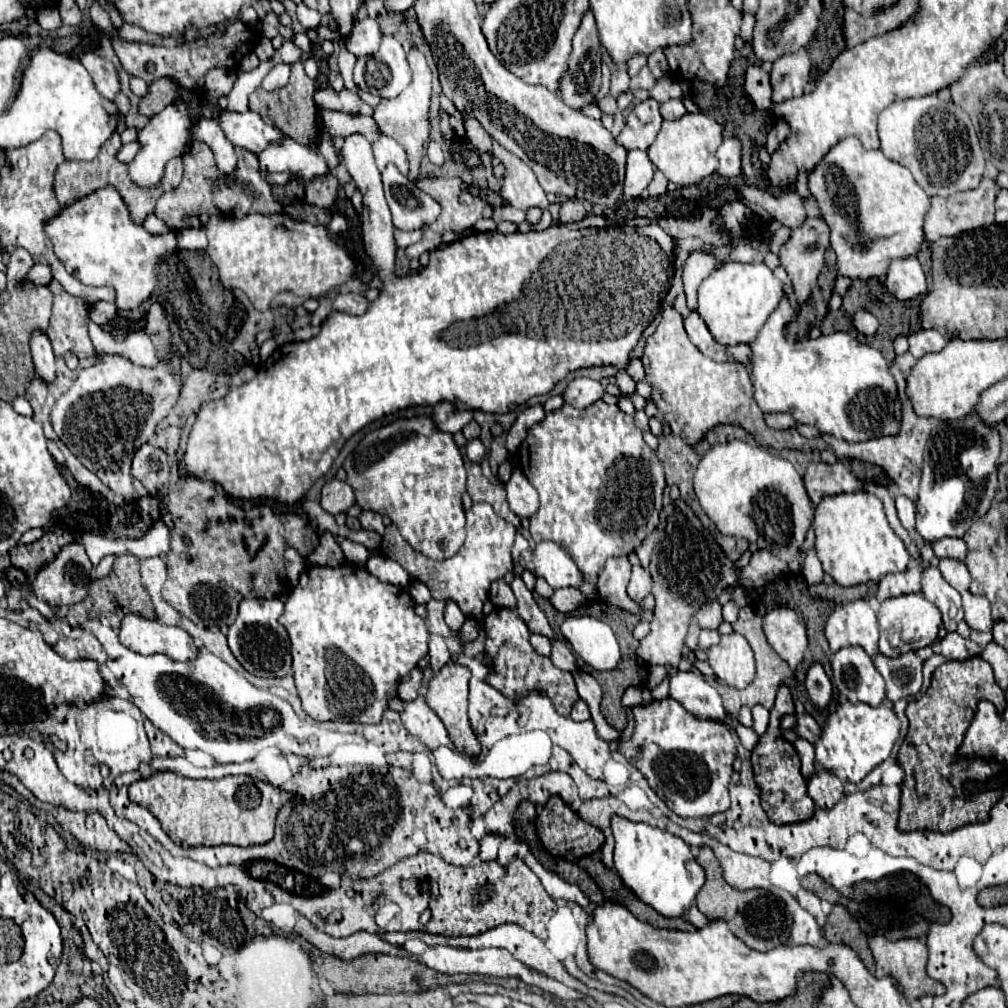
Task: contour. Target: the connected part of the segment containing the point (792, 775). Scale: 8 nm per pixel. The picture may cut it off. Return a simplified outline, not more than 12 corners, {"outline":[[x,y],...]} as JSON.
{"outline":[[778,690],[768,730],[752,750],[762,808],[774,824],[808,820],[806,792],[796,748],[780,718],[794,712]]}

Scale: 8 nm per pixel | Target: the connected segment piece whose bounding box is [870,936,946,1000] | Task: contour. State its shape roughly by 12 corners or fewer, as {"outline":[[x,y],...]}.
{"outline":[[918,938],[870,940],[876,976],[894,976],[908,1000],[946,988],[926,974]]}

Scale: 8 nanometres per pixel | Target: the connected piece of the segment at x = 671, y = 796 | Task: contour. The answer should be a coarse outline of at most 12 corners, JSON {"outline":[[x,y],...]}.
{"outline":[[674,698],[620,752],[682,818],[730,808],[736,736]]}

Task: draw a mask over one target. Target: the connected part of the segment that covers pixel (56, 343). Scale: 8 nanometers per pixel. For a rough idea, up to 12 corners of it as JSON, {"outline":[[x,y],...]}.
{"outline":[[48,286],[54,308],[46,334],[54,356],[92,358],[86,328],[88,304]]}

